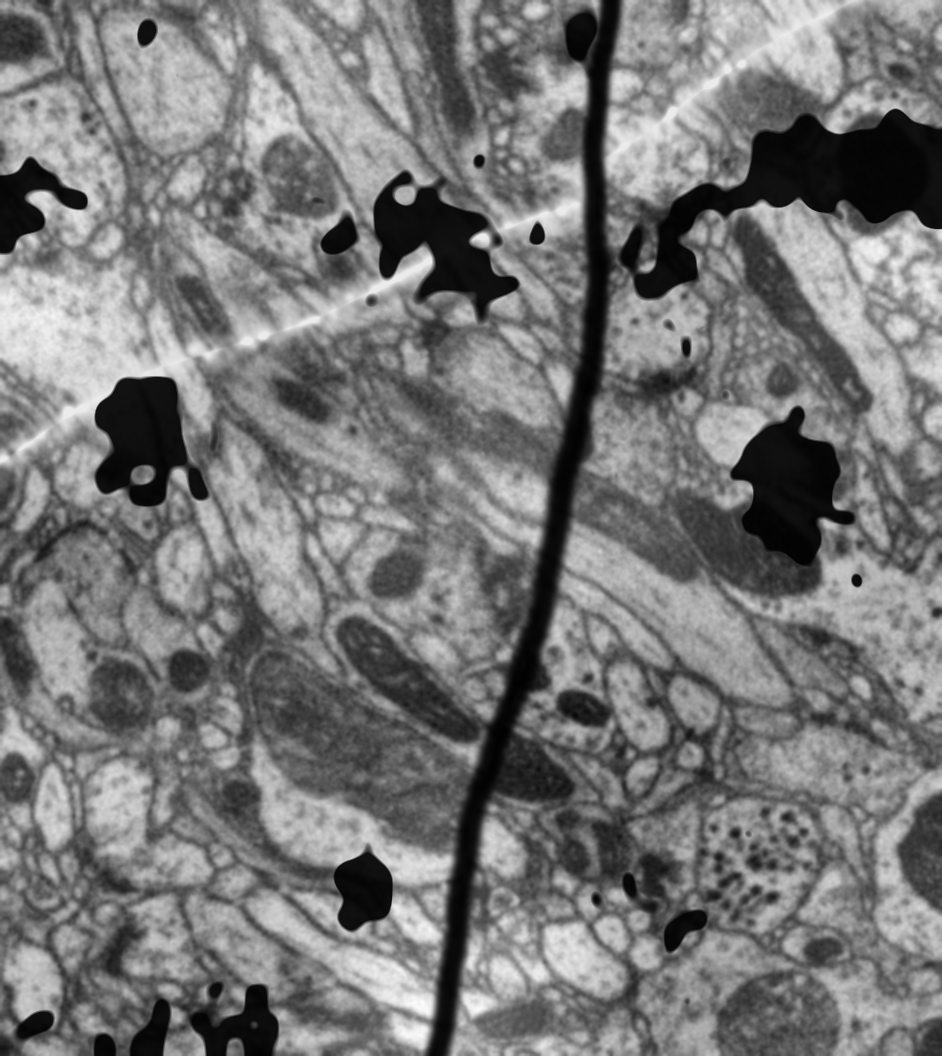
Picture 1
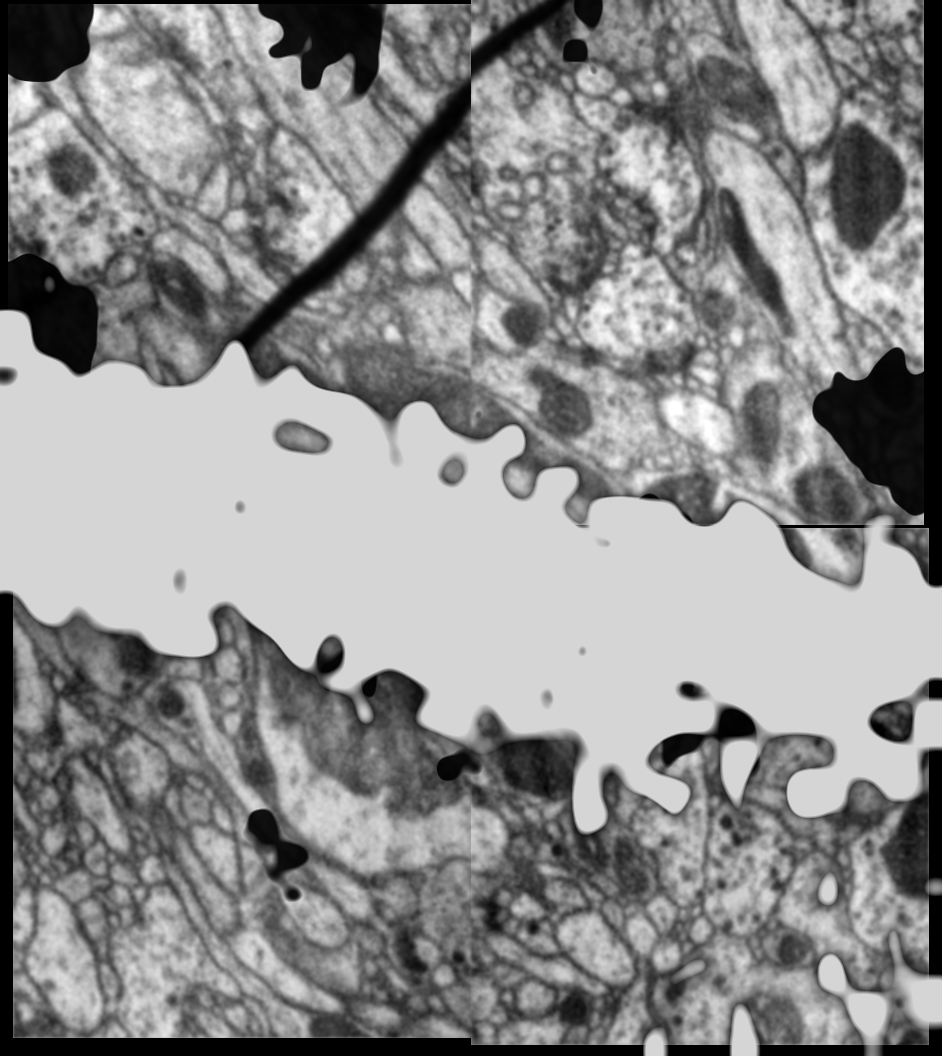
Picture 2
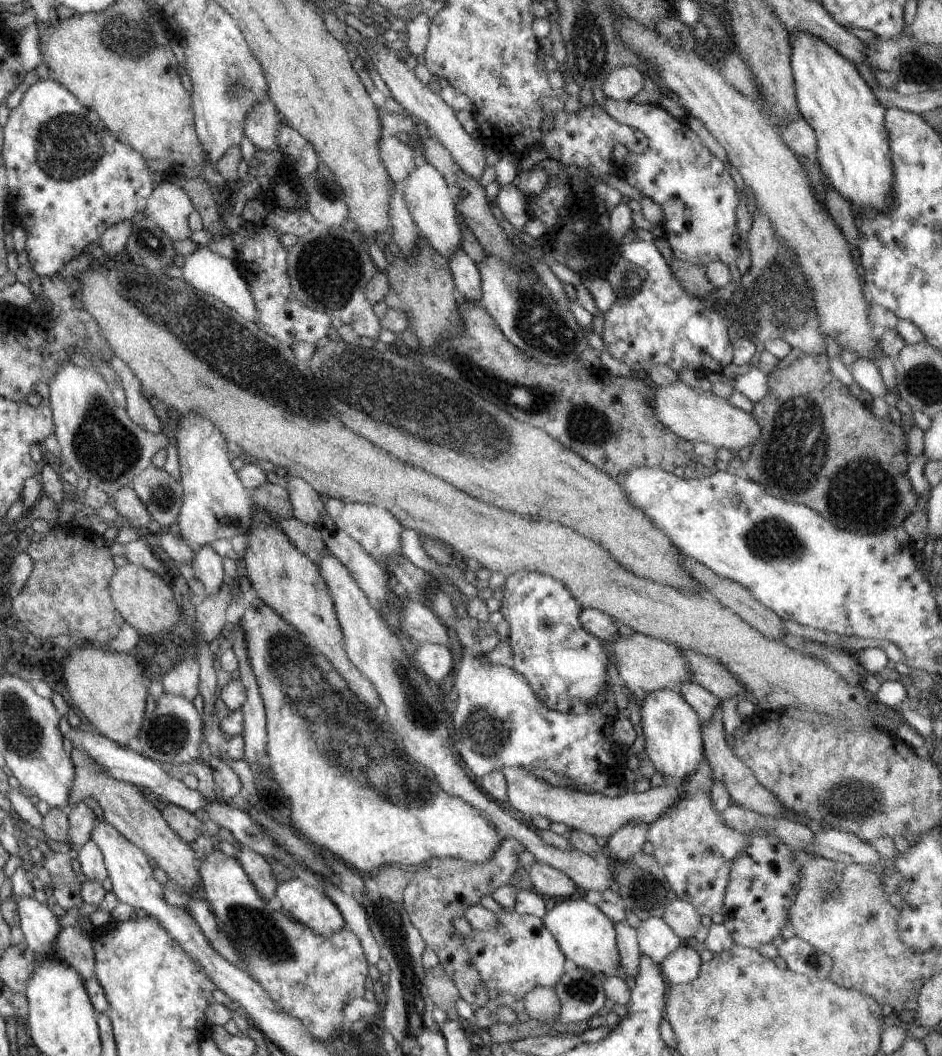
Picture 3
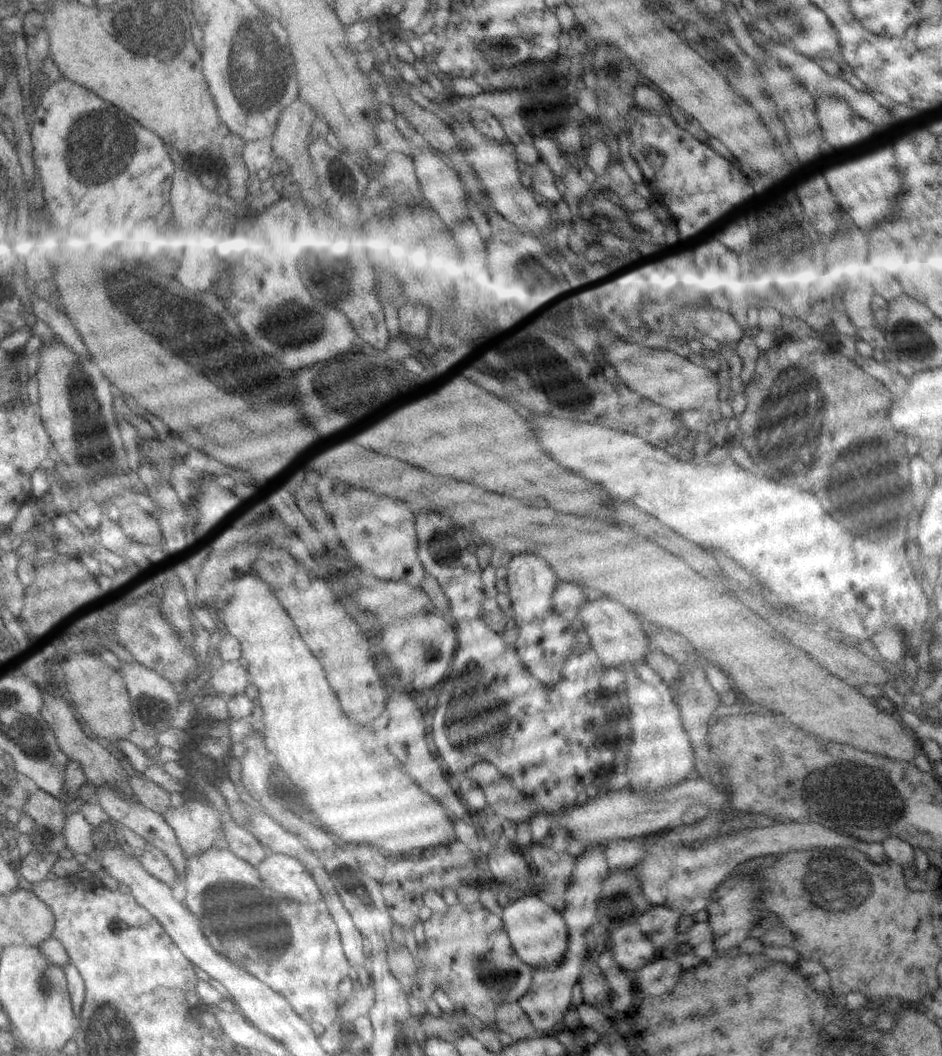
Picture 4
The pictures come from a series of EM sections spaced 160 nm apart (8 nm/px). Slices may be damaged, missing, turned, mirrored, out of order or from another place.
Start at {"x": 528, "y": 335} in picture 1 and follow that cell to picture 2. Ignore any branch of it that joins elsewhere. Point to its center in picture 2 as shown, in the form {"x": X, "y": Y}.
{"x": 467, "y": 284}

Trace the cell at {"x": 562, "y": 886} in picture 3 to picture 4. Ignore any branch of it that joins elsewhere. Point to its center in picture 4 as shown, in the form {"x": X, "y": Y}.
{"x": 509, "y": 868}

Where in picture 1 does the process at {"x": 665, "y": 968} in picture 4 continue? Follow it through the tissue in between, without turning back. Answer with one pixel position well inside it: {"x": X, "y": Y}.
{"x": 646, "y": 954}

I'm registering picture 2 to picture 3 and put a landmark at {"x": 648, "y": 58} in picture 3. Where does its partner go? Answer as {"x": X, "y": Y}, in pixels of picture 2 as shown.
{"x": 625, "y": 59}

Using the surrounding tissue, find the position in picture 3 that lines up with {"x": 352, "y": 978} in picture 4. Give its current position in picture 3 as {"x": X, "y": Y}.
{"x": 372, "y": 991}

